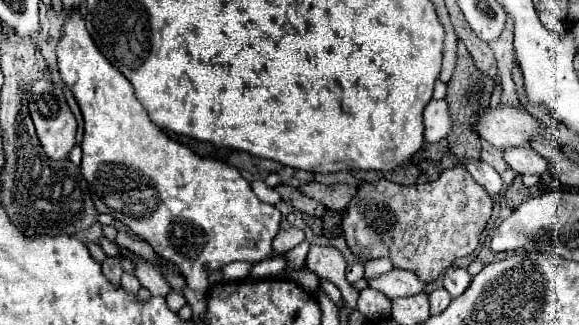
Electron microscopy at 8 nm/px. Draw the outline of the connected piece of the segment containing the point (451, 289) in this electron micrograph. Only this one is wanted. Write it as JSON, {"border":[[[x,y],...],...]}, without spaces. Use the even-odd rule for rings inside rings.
{"border":[[[449,268],[443,276],[443,286],[453,298],[461,296],[467,290],[469,282],[471,282],[471,276],[469,276],[467,268]]]}

